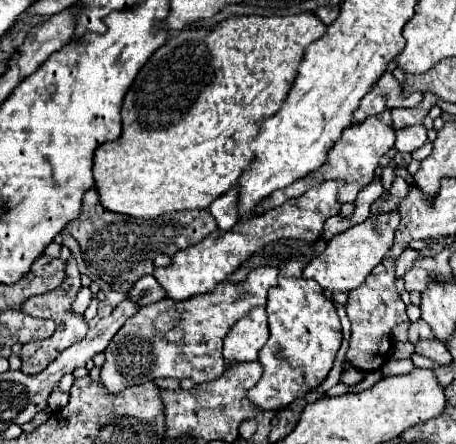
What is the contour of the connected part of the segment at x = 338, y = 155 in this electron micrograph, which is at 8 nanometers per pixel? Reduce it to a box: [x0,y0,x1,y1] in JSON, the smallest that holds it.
[255,111,395,213]

